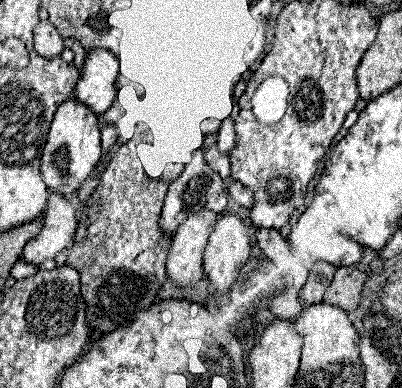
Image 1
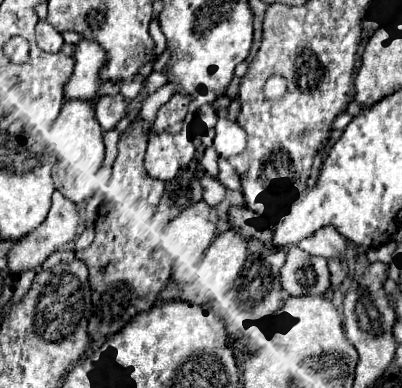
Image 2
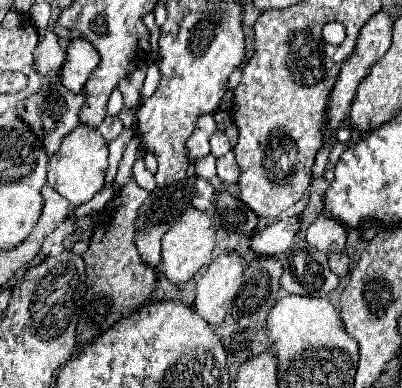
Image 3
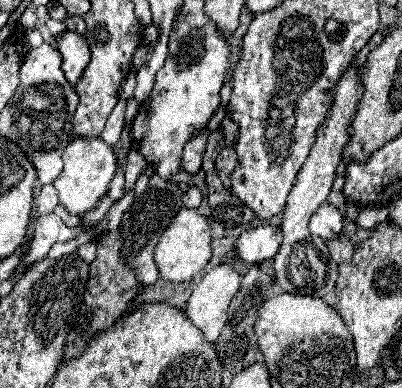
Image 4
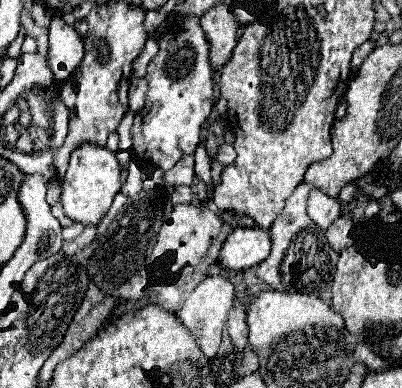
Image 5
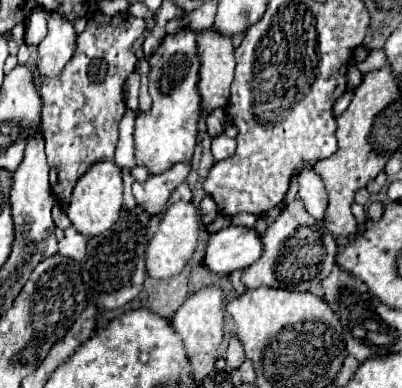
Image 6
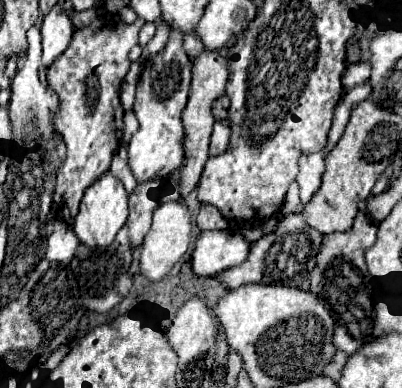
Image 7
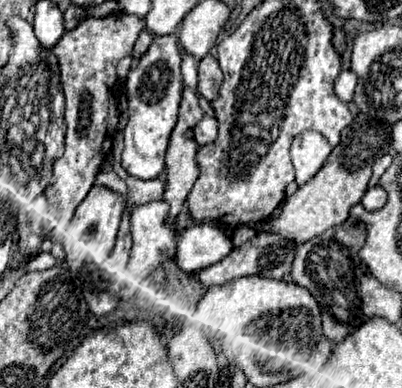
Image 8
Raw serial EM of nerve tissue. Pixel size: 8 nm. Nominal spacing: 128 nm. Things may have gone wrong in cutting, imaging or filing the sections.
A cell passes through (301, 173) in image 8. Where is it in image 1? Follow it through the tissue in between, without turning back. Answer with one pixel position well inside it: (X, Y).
(337, 250)

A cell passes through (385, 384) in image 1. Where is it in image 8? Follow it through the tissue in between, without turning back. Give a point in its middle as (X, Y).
(401, 245)

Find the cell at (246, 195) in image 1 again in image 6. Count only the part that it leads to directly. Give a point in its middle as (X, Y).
(223, 147)

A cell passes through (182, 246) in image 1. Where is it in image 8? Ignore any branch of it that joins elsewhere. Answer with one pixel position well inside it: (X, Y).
(155, 240)

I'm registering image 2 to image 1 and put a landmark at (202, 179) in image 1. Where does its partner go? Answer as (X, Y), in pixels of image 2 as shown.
(202, 172)

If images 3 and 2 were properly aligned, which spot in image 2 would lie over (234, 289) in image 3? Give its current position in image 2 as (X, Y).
(229, 287)

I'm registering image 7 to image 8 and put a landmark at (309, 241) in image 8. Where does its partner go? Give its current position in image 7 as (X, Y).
(314, 244)

